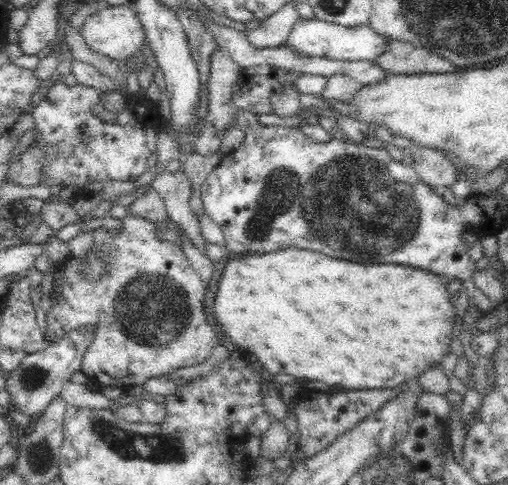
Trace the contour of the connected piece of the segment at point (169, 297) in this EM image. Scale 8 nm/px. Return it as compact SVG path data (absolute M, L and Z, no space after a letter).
M128 215L120 221L122 228L118 235L110 235L104 229L93 231L95 250L109 260L104 276L98 280L81 276L78 270L82 258L72 256L60 265L64 271L62 296L54 300L47 311L47 333L54 341L74 328L93 326L93 339L82 359L81 372L93 382L126 390L178 368L204 362L219 342L214 326L206 320L202 278L194 271L179 245L159 240L154 233L155 225L148 220Z

